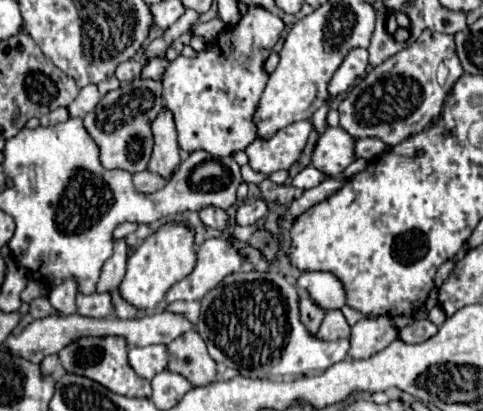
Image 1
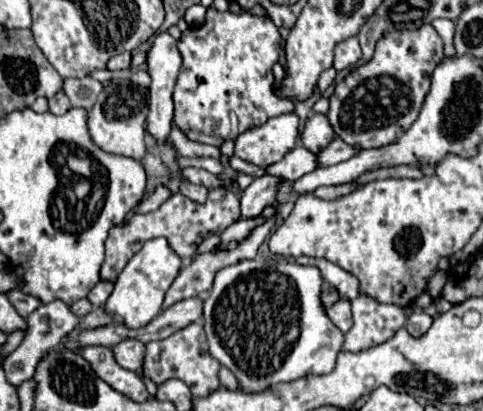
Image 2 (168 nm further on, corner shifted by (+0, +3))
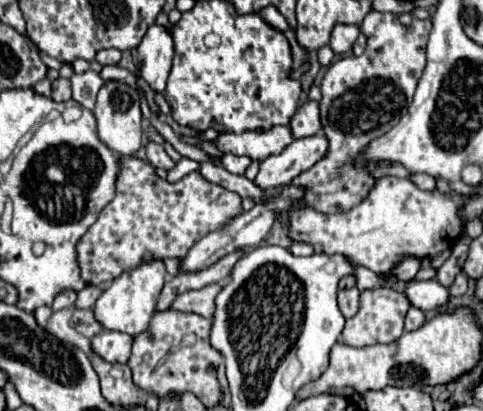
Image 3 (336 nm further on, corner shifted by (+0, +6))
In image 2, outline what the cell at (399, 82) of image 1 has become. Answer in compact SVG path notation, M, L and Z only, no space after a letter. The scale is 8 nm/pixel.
M430 23L416 31L386 33L378 41L374 57L336 83L328 111L334 133L356 149L384 147L398 141L418 119L430 91L432 73L442 59L444 41Z

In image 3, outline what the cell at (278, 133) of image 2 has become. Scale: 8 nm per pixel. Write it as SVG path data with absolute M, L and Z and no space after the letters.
M274 126L268 132L244 132L244 134L218 134L212 144L222 152L244 154L252 160L264 160L272 154L280 154L288 142L292 142L292 132L288 126Z

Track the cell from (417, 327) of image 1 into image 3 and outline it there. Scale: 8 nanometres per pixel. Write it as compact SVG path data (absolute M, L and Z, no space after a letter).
M410 306L408 314L406 314L404 330L406 330L406 332L410 332L410 330L416 330L416 328L420 328L422 324L424 324L424 312L422 312L422 310L418 310L418 308L414 308L414 306Z

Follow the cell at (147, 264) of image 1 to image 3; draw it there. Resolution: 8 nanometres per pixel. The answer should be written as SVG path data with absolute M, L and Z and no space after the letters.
M144 262L134 270L120 274L96 300L94 304L94 318L102 324L104 330L124 332L128 336L138 336L148 330L150 318L156 312L156 300L166 282L166 268L162 262Z

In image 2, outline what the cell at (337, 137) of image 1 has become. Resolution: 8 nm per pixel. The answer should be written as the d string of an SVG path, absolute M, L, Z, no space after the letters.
M312 115L302 131L302 147L312 151L312 153L320 153L322 149L326 149L332 139L334 139L334 129L328 121L326 115Z

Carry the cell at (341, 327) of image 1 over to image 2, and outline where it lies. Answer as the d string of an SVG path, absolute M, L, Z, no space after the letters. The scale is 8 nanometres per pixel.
M340 299L338 303L334 303L328 311L328 319L342 331L348 333L348 329L352 327L352 313L350 313L350 303Z

